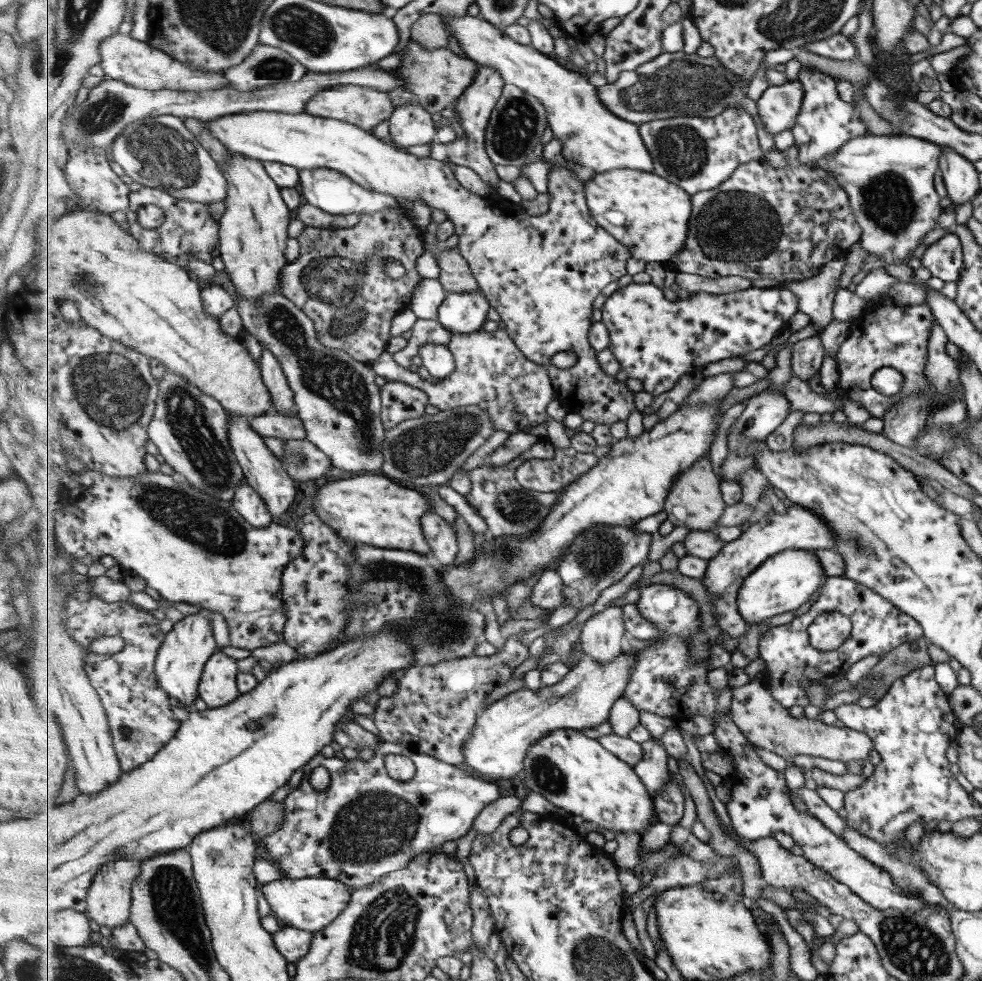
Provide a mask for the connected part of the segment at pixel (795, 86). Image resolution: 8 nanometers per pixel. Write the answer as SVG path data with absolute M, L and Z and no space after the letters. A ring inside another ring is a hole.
M798 81L771 86L757 102L760 128L763 135L793 131L804 105L805 90Z

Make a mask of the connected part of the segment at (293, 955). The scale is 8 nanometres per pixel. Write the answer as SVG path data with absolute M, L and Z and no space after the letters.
M285 926L273 932L277 949L288 958L289 962L299 962L309 952L314 932L294 926Z

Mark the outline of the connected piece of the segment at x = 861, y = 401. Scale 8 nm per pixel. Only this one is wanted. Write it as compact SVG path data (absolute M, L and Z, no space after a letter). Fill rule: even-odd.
M884 302L873 311L864 313L852 323L847 337L837 348L837 386L834 392L841 399L853 400L869 412L869 418L883 418L891 406L903 398L919 394L927 388L927 379L923 375L926 362L926 345L929 331L935 318L929 310L929 304L898 305ZM891 367L903 376L903 386L893 396L883 396L873 390L871 375L878 368Z

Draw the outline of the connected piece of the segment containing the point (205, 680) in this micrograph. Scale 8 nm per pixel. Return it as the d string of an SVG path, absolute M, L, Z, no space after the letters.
M221 651L213 654L205 665L199 689L199 697L208 708L229 705L240 697L239 673L240 666L235 658Z

